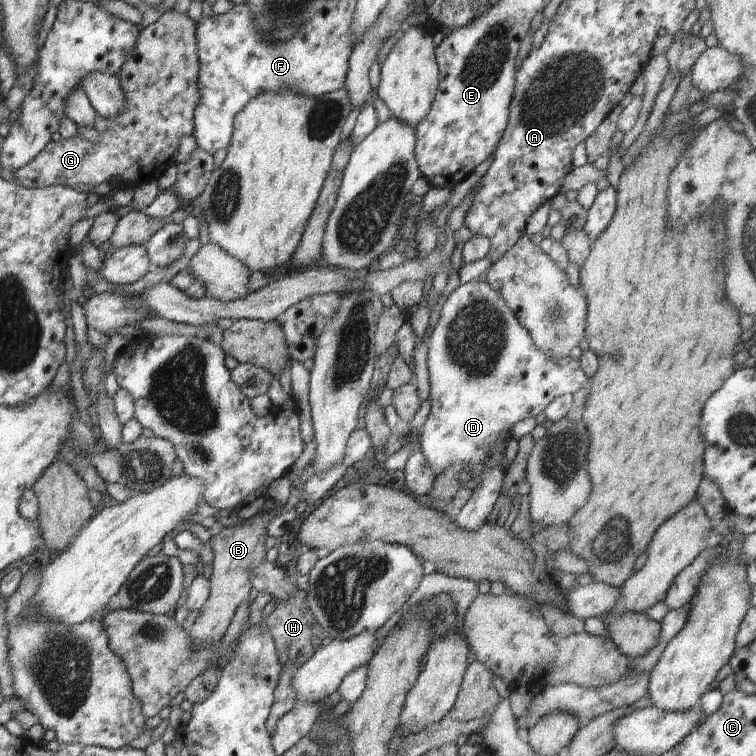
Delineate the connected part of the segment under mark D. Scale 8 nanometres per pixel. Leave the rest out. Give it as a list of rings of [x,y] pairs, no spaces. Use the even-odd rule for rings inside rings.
[[[487,281],[460,283],[444,302],[440,318],[426,345],[431,409],[417,437],[420,451],[434,469],[435,476],[454,463],[468,465],[470,462],[483,462],[490,454],[490,444],[500,435],[506,433],[508,442],[512,439],[511,430],[516,422],[543,413],[552,400],[565,394],[573,395],[590,384],[579,361],[570,356],[548,357],[538,349],[530,333]]]

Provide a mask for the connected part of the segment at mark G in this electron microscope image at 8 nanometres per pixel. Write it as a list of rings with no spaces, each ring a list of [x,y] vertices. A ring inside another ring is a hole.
[[[168,9],[154,23],[139,32],[139,41],[129,59],[117,72],[121,91],[125,94],[125,107],[113,119],[107,119],[109,130],[101,134],[99,141],[87,141],[82,136],[50,141],[43,151],[28,164],[13,172],[13,179],[24,188],[48,188],[54,185],[77,187],[78,184],[96,186],[114,180],[115,188],[137,187],[156,181],[172,164],[178,153],[180,140],[192,136],[193,116],[199,101],[197,80],[199,77],[198,45],[195,23],[188,13]]]

